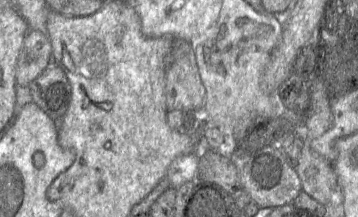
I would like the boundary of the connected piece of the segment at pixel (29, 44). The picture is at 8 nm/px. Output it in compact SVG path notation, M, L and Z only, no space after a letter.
M29 29L16 64L16 85L28 86L52 62L50 40L45 33Z

